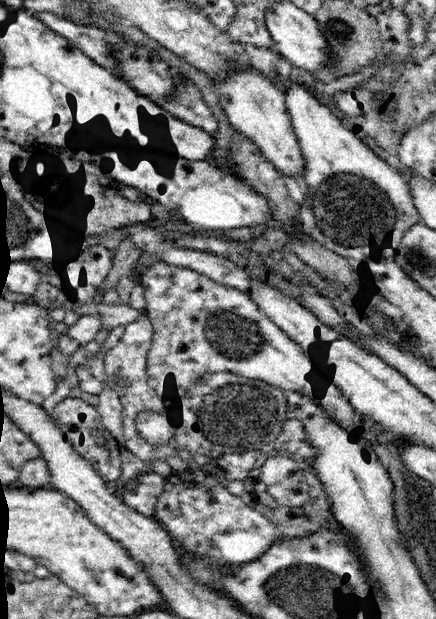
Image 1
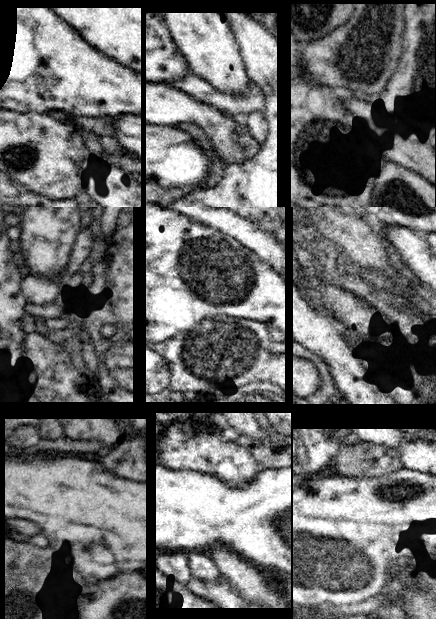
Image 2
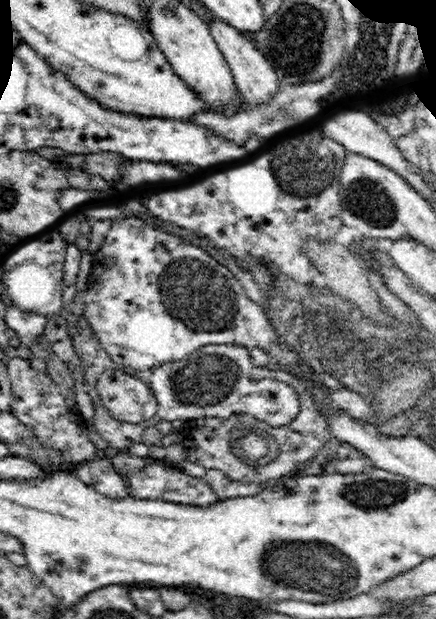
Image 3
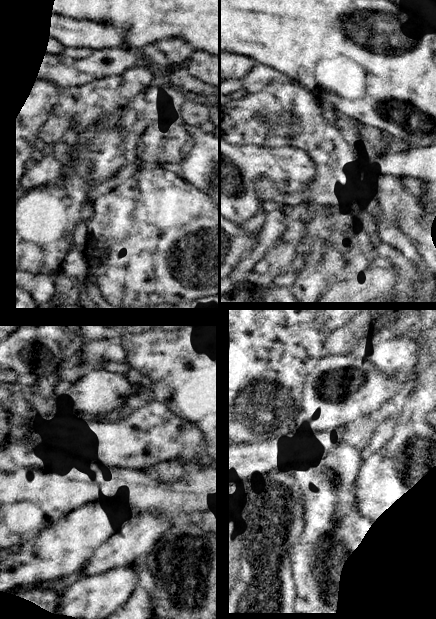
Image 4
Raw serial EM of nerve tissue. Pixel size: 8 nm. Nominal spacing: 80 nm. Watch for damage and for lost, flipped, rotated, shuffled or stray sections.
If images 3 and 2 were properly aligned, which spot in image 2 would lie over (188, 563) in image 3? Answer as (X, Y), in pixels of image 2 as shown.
(220, 531)

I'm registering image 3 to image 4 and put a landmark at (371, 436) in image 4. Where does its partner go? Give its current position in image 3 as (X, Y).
(414, 158)

